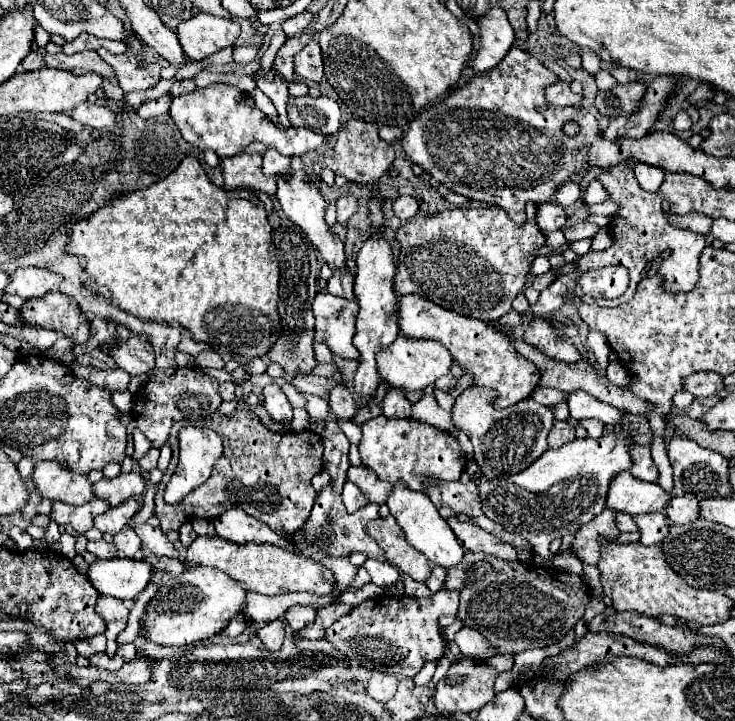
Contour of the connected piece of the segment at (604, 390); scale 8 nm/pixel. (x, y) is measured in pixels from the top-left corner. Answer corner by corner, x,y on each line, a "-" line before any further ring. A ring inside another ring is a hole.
510,334
510,340
512,340
512,346
526,358
530,360
532,364
536,364
536,368
540,370
540,380
538,380
538,386
548,386
548,388
556,388
556,390
562,390
562,392
576,392
576,390
582,390
594,398
598,398
600,402
604,404
610,404
610,406
616,406
624,412
630,412
630,414
638,414
638,416
644,416
648,418
648,404
644,404
644,400
636,400
636,396
632,396
632,392
628,388
618,388
614,384
610,384
610,380
604,376
604,372
600,372
598,368
594,368
586,358
574,362
574,364
564,364
564,362
558,362
558,360
552,360
548,358
546,354
542,354
540,350
536,350
534,346
526,344
522,338
514,338

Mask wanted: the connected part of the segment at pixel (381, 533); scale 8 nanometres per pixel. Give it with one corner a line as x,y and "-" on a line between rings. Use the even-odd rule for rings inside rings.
392,516
372,520
372,524
368,524
366,532
380,544
386,560
390,564
396,564
396,568
402,574
410,576
416,582
424,582
430,576
428,558
422,552
418,552
406,544
406,540
400,532
400,526
396,524
396,520

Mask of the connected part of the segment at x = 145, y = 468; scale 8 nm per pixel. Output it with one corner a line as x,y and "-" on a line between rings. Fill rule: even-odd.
152,448
140,462
138,462
138,466
140,466
140,470
144,472
144,474
148,474
150,470
154,470
156,468
156,462
158,462
158,454
160,454
160,450
158,448

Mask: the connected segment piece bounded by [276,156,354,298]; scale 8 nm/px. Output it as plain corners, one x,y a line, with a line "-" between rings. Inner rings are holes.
292,156
292,176
290,176
290,180
278,176
278,192
276,192
276,198
278,198
280,206
282,206
282,210
286,212
286,216
304,230
304,234
308,236
308,240
314,244
314,248
322,254
322,258
326,260
326,264
332,268
332,276
328,280
328,284
326,284
326,290
330,294
340,294
342,298
354,298
354,292
352,292
354,274
346,266
344,244
326,226
326,222
324,222
324,198
322,198
320,190
314,184
308,182
308,178
304,174
304,164
302,164
300,158
294,158

